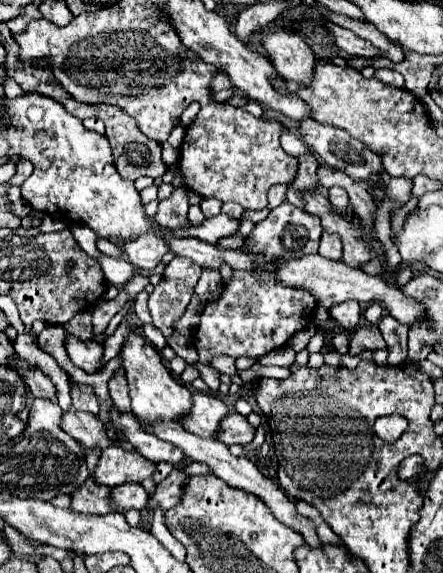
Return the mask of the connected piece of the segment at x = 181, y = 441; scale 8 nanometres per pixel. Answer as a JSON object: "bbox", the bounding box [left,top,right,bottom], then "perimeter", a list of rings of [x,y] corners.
{"bbox":[147,423,323,549],"perimeter":[[[159,423],[159,427],[147,427],[147,431],[159,435],[159,439],[165,439],[165,441],[173,443],[175,447],[179,447],[179,449],[187,455],[189,461],[199,461],[199,463],[209,465],[211,471],[213,471],[219,479],[223,479],[227,485],[237,487],[237,489],[243,489],[243,491],[253,493],[253,495],[259,495],[259,499],[263,499],[263,501],[271,507],[273,515],[275,515],[281,523],[287,523],[291,529],[299,531],[299,533],[305,537],[305,543],[307,543],[309,547],[319,549],[319,547],[323,545],[323,543],[319,541],[319,537],[317,537],[317,531],[315,531],[313,521],[307,519],[307,517],[303,517],[303,515],[299,515],[299,513],[295,511],[295,501],[275,483],[275,479],[271,479],[269,475],[263,475],[263,473],[259,471],[259,467],[257,467],[253,461],[249,461],[247,457],[233,457],[233,455],[229,453],[229,449],[227,449],[225,443],[215,441],[215,439],[203,439],[203,437],[199,437],[199,435],[193,435],[193,433],[185,431],[185,429],[181,427],[181,423]]]}

